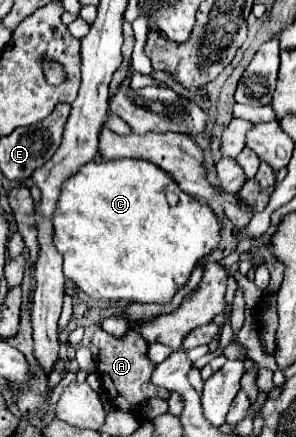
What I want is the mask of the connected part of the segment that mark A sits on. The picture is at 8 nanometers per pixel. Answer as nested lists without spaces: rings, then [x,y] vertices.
[[[130,328],[122,338],[116,338],[114,334],[106,334],[106,332],[96,332],[92,336],[92,342],[94,342],[94,346],[98,346],[98,368],[96,368],[98,376],[106,388],[106,392],[110,394],[112,402],[120,410],[134,412],[136,406],[140,406],[140,402],[150,396],[160,396],[160,398],[168,400],[170,392],[166,388],[156,388],[150,382],[154,364],[150,364],[150,360],[146,360],[148,342],[142,338],[142,334],[136,328]]]

